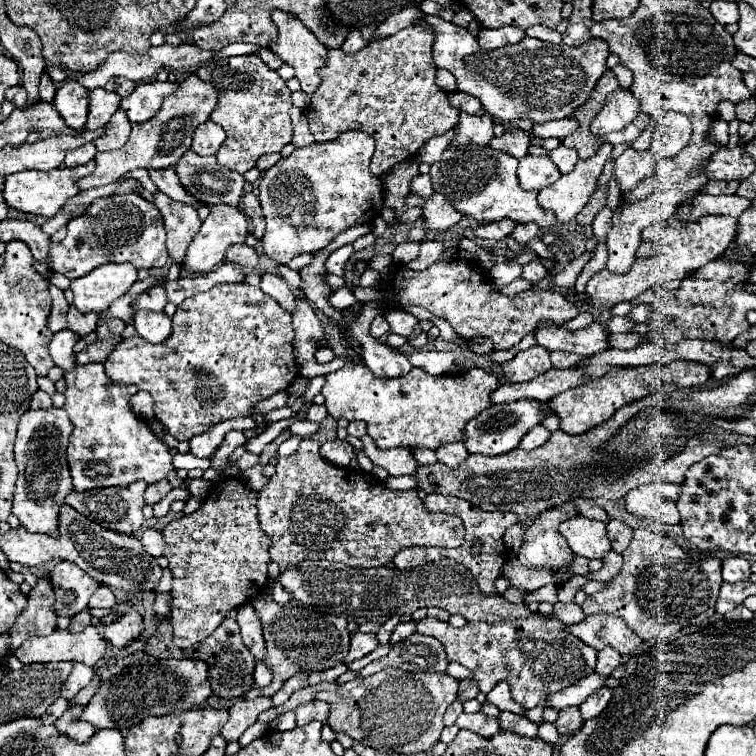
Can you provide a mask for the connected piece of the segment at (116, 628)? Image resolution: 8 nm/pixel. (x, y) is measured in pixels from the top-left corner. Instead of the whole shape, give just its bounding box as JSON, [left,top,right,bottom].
[105,610,143,648]

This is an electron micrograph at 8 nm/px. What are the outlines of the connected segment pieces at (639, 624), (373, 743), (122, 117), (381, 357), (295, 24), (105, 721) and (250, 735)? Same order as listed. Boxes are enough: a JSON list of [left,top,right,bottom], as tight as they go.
[[585,528,723,640],[259,668,459,754],[95,108,131,150],[347,302,413,378],[271,10,327,94],[81,658,213,730],[239,724,265,746]]

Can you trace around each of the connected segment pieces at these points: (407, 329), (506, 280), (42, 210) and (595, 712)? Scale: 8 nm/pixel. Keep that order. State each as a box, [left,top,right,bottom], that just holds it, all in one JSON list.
[[385,310,419,336],[491,260,523,286],[3,162,95,216],[579,688,613,720]]

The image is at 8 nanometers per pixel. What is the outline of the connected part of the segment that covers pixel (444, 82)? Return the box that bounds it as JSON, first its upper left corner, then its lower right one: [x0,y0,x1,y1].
[437,70,455,92]

